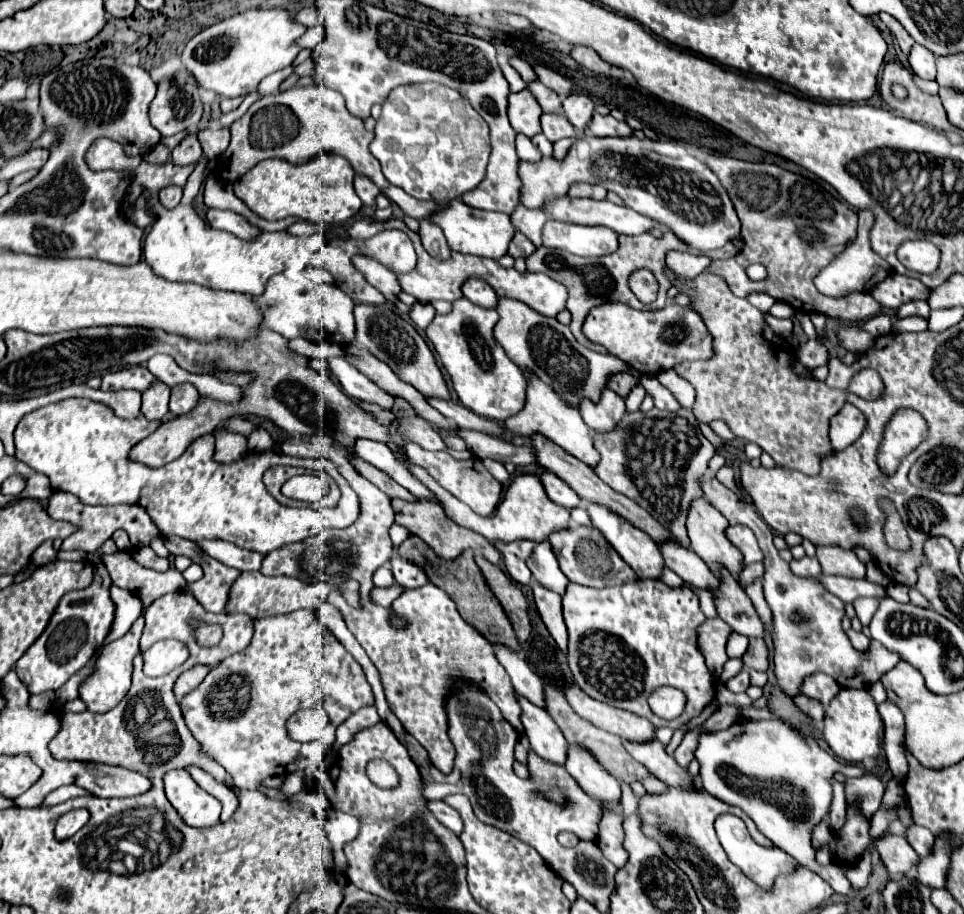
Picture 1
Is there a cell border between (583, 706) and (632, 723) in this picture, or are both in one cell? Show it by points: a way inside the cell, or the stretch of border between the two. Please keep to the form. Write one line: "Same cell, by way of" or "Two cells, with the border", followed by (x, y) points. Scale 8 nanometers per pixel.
Same cell, by way of (609, 721)

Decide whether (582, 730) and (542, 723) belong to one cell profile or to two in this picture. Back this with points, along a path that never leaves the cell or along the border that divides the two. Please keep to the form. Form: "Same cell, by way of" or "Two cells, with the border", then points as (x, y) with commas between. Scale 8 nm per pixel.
Two cells, with the border (547, 709), (548, 714), (554, 719), (569, 745)

